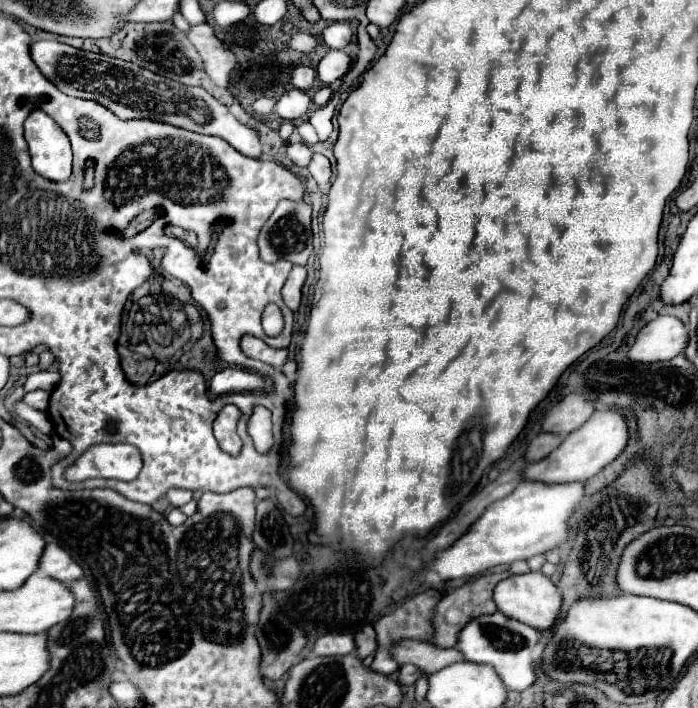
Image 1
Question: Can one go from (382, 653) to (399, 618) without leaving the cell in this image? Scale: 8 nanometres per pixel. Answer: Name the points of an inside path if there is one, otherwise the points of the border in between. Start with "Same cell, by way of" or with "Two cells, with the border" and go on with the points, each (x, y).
Same cell, by way of (384, 633)

